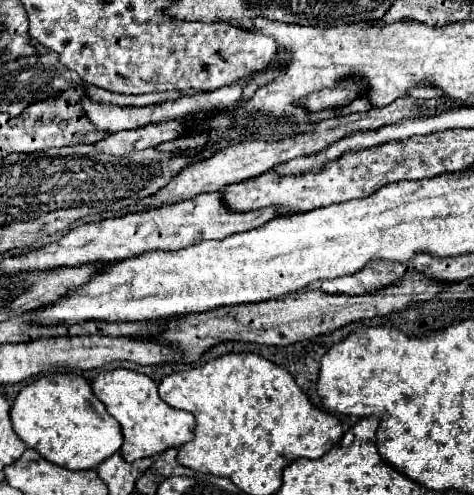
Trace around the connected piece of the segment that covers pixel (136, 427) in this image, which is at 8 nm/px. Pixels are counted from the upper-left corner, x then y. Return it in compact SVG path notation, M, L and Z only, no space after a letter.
M124 367L102 371L92 381L92 391L106 405L106 411L120 423L124 435L120 453L128 463L160 455L170 447L182 447L194 439L194 415L164 403L156 383L138 371Z

